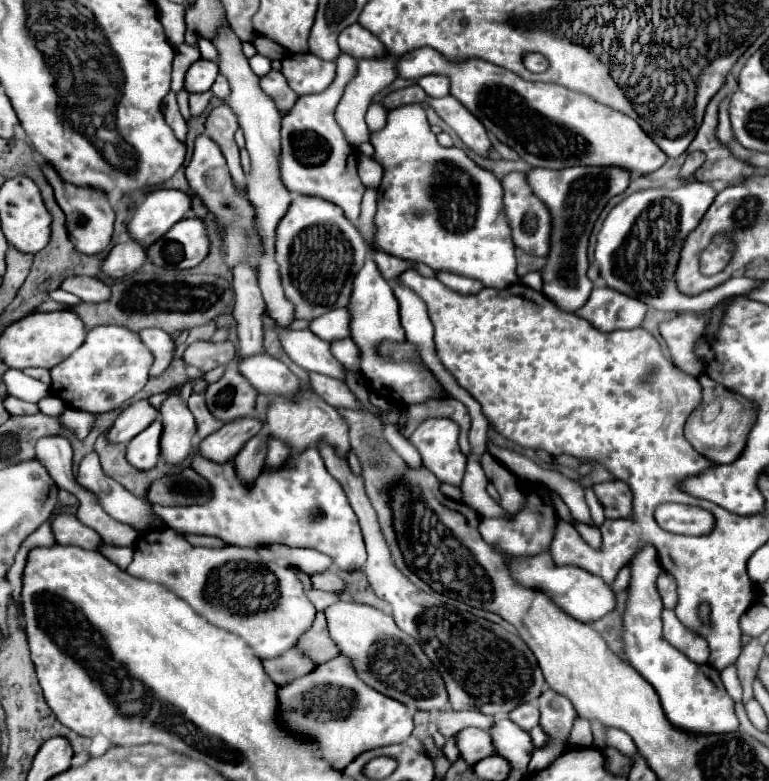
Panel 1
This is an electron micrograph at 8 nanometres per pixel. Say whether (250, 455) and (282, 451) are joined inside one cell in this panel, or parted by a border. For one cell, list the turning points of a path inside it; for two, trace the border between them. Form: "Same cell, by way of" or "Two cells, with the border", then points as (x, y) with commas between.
Two cells, with the border (264, 467), (266, 462), (269, 439)

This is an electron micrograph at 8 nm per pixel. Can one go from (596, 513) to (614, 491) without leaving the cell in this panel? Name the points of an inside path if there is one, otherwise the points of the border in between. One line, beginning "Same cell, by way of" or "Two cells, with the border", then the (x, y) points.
Two cells, with the border (592, 487), (594, 493), (597, 495), (597, 498), (599, 499), (599, 502), (601, 502), (601, 504), (603, 505), (604, 515), (606, 516), (606, 519)

